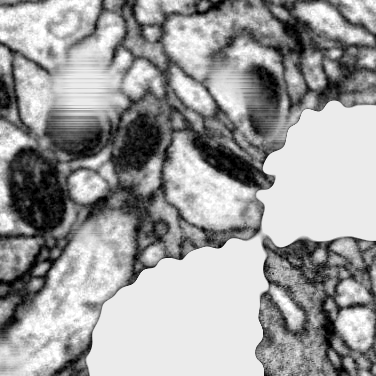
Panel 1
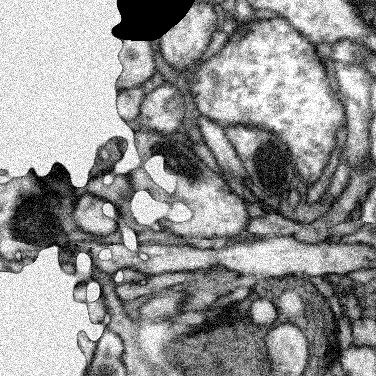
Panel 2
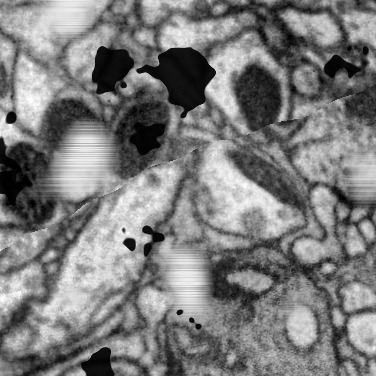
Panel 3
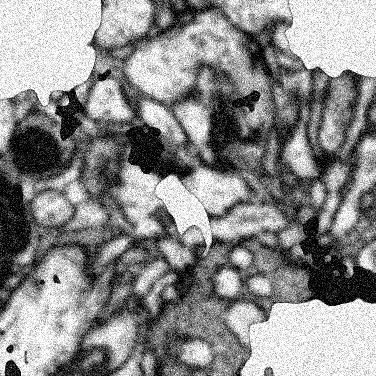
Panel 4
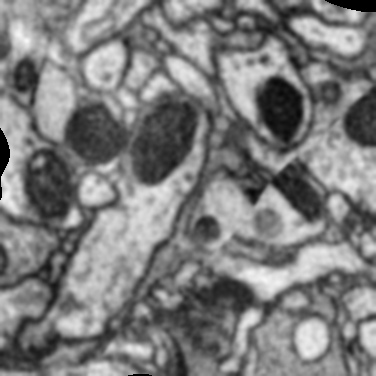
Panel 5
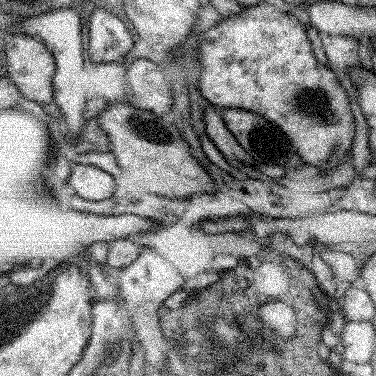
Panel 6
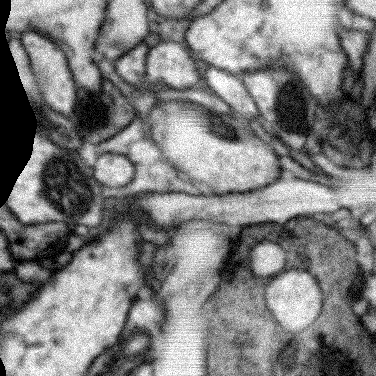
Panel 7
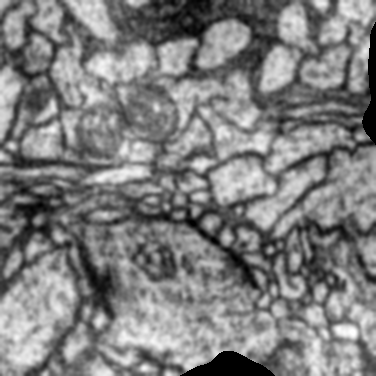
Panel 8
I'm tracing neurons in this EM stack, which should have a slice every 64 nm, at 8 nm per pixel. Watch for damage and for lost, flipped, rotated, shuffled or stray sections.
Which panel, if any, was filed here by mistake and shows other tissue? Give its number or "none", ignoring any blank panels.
8

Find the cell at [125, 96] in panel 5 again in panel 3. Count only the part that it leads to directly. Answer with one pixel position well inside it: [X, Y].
[108, 97]

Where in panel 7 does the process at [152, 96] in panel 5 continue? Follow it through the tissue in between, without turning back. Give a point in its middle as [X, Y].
[170, 64]

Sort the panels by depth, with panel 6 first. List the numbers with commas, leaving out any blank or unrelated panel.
6, 2, 7, 4, 1, 3, 5

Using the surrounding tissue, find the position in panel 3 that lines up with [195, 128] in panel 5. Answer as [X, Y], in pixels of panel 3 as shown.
[172, 118]

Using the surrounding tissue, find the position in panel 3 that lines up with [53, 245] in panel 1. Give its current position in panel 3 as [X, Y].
[65, 231]

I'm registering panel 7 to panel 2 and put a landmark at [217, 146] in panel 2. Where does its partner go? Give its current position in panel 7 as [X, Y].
[238, 101]

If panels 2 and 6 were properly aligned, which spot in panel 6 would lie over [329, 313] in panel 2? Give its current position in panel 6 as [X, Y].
[318, 286]

